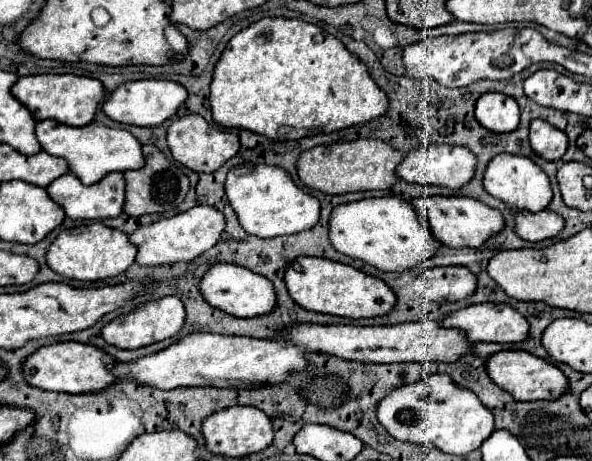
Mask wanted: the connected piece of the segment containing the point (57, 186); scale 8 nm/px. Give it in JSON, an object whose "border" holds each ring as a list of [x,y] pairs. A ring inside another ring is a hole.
{"border":[[[67,173],[49,185],[47,193],[59,203],[69,219],[109,219],[123,213],[125,205],[125,177],[123,173],[109,173],[95,185],[83,185],[75,175]]]}

